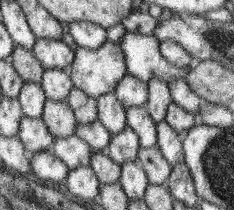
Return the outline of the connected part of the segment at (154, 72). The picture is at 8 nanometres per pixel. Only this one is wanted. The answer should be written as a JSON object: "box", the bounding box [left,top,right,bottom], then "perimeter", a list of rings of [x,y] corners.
{"box":[119,32,195,83],"perimeter":[[[127,32],[119,44],[125,53],[128,73],[146,83],[153,77],[166,83],[174,78],[185,78],[195,65],[190,63],[186,67],[174,67],[162,57],[160,42],[154,36]]]}

